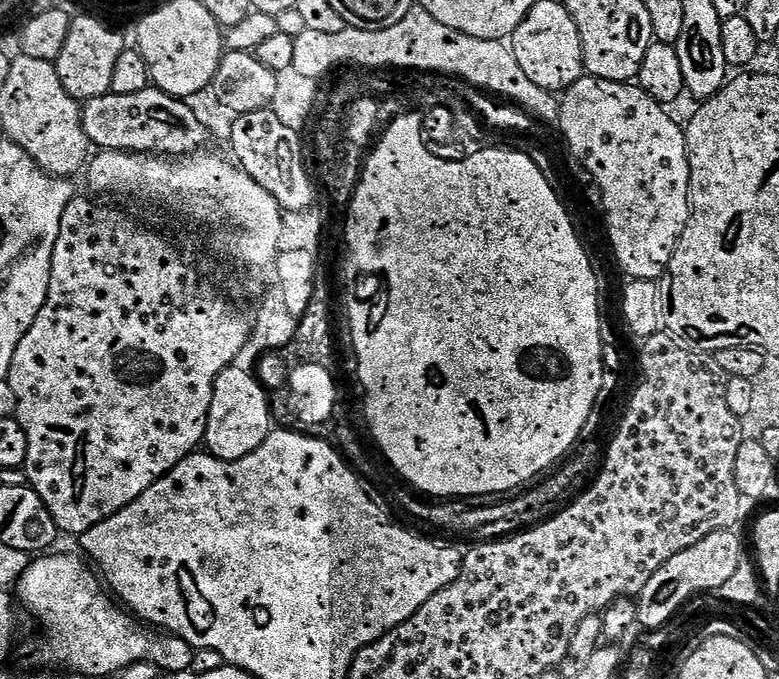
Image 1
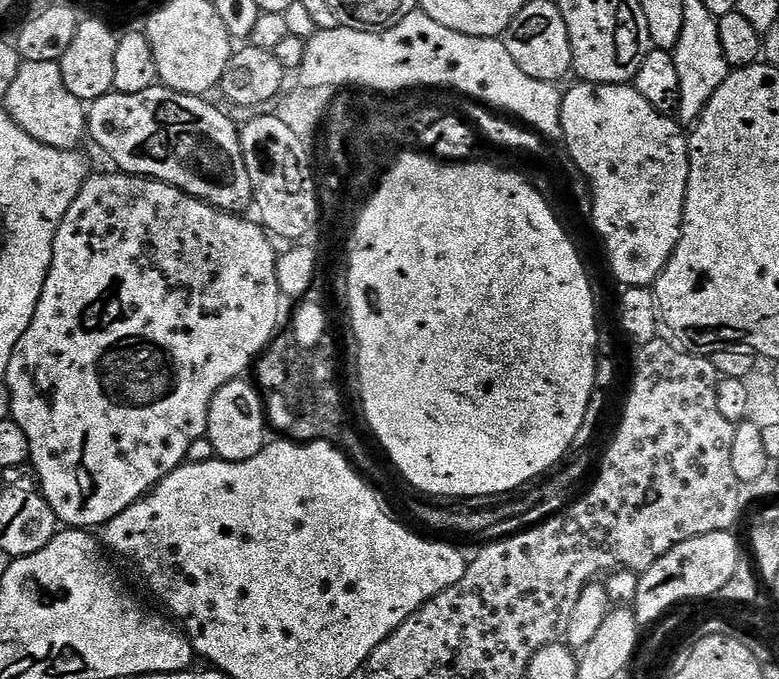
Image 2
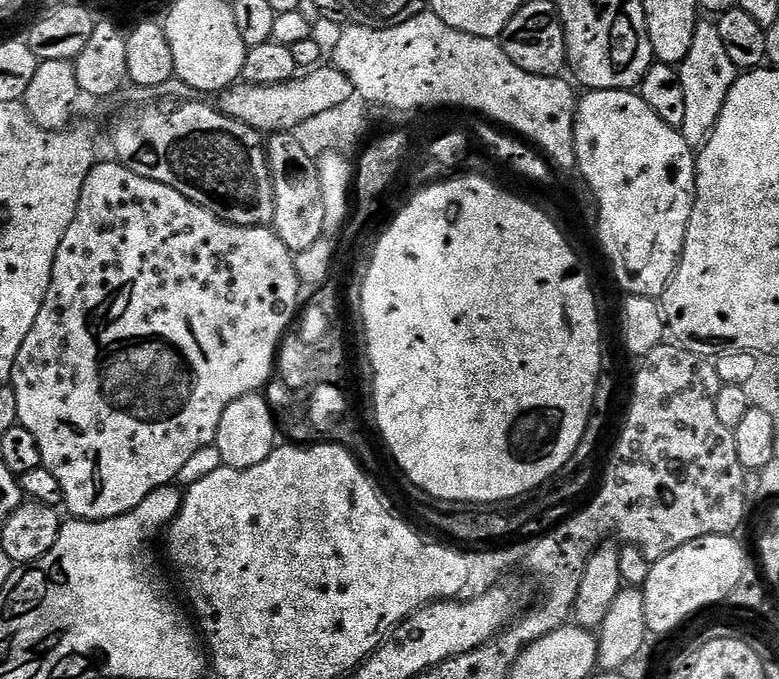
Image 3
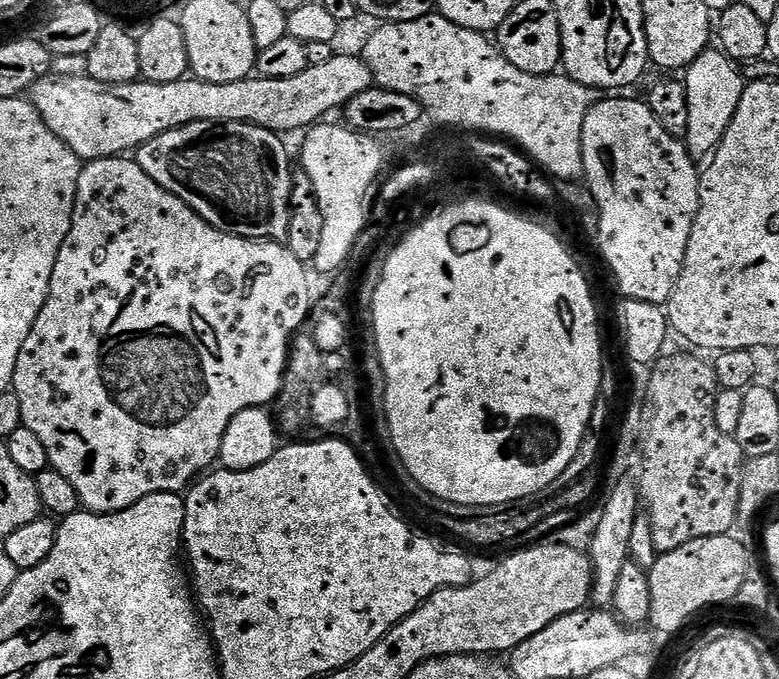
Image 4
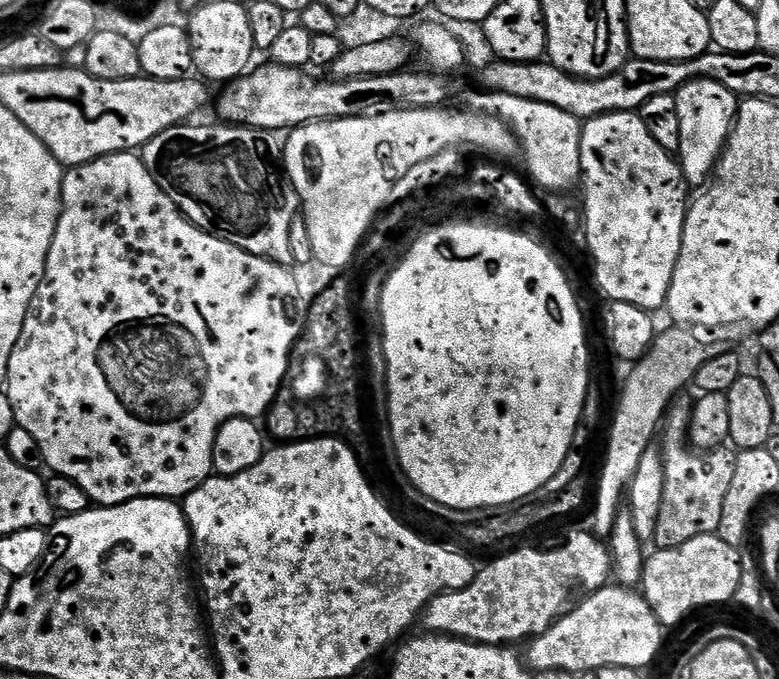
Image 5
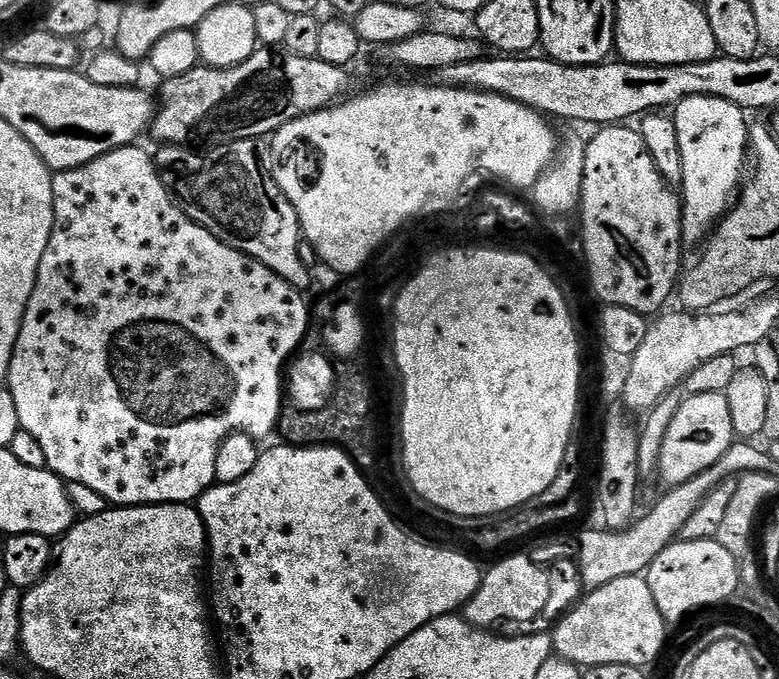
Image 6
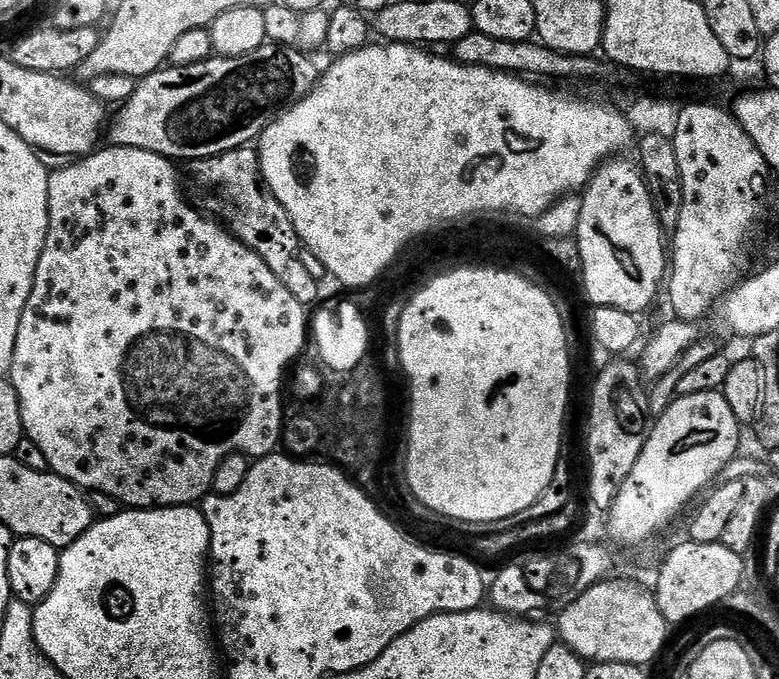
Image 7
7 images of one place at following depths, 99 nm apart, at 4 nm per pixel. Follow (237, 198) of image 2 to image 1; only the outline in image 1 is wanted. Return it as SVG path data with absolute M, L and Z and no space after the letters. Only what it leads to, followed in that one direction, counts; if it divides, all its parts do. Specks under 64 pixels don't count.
M150 86L138 94L99 96L83 105L83 128L91 143L100 150L109 152L143 152L169 158L184 157L196 152L203 145L200 143L204 140L204 124L196 117L195 110L188 104L191 103L166 94L162 89L155 86Z

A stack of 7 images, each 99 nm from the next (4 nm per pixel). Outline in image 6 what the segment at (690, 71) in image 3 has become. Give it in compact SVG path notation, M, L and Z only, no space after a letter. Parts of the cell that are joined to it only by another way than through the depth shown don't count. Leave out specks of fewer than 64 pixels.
M713 96L686 98L674 109L678 150L682 150L680 221L685 245L699 245L724 219L737 199L746 176L746 161L750 156L750 124L749 121L744 121L744 116L745 109L734 102L726 102Z

